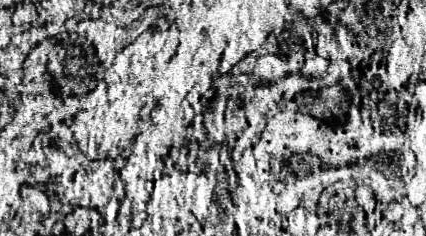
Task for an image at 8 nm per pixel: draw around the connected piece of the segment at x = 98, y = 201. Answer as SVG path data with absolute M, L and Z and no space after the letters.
M65 140L65 158L63 168L57 178L53 178L55 192L59 202L69 206L91 206L101 208L111 196L113 196L113 180L115 171L112 168L112 160L89 160L81 154L75 140Z

